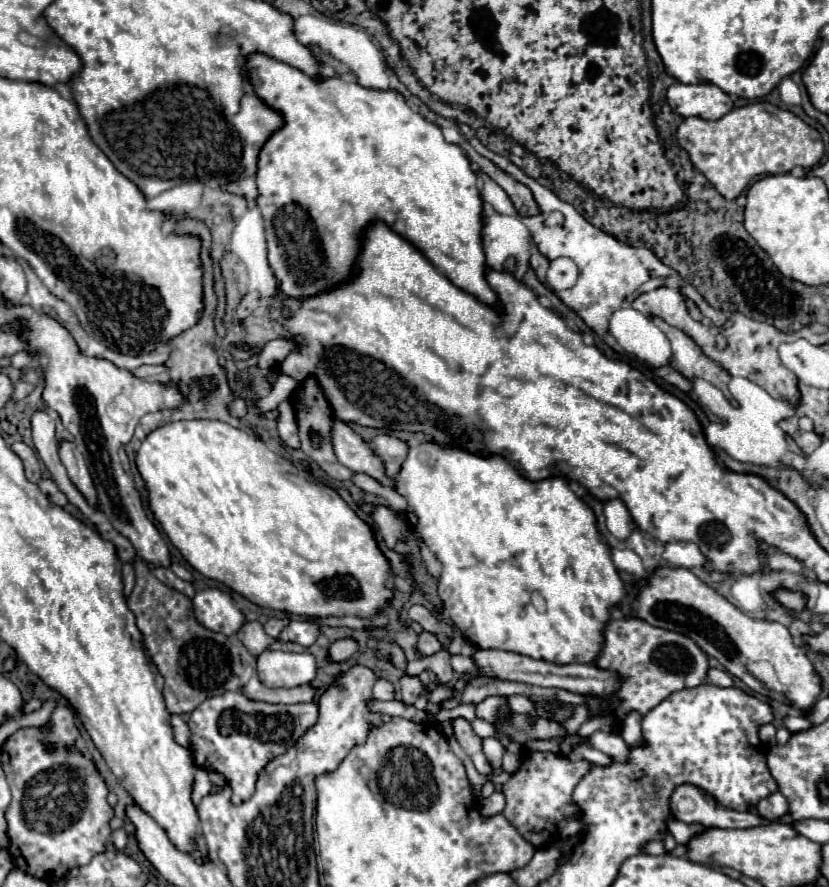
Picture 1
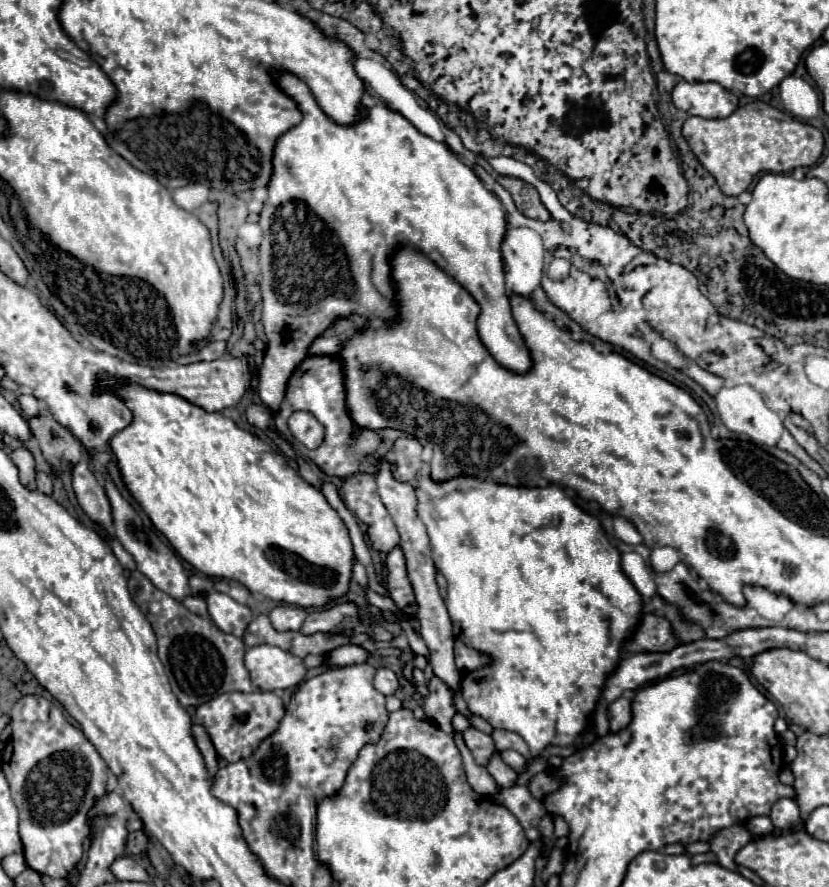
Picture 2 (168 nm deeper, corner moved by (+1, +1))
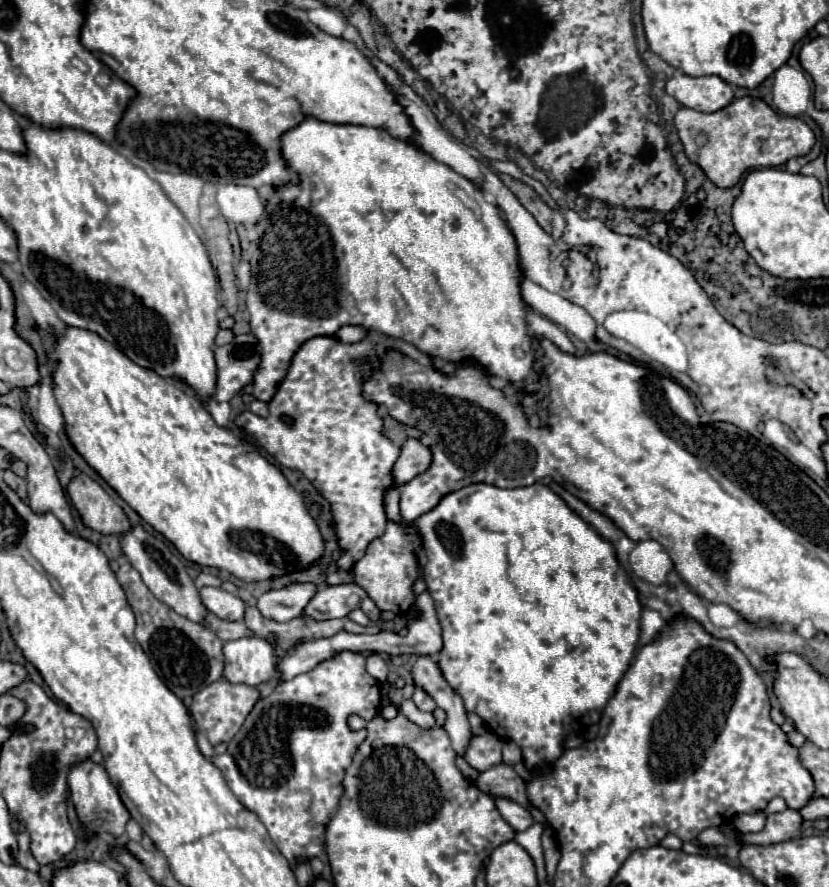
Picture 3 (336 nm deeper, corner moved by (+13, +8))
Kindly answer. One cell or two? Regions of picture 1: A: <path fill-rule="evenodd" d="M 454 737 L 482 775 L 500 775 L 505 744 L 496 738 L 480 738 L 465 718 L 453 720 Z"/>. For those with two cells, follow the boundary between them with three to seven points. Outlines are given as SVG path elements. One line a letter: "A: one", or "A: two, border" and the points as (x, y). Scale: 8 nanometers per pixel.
A: two, border (482, 738), (482, 751), (489, 763), (491, 774)

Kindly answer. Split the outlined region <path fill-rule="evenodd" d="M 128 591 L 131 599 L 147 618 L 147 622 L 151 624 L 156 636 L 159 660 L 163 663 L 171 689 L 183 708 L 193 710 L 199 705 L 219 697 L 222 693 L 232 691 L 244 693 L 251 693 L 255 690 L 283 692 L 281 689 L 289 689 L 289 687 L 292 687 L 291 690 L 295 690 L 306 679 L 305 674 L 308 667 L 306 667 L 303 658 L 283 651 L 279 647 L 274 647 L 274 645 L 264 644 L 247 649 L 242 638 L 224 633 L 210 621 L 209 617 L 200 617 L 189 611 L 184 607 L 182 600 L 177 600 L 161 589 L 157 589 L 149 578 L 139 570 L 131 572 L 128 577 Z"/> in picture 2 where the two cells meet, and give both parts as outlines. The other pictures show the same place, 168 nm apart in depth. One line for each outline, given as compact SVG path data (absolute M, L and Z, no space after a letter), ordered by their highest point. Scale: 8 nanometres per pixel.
M139 570L131 572L128 577L128 591L151 624L156 636L159 660L163 663L171 689L183 708L193 710L222 693L251 693L260 690L254 687L245 667L247 648L242 638L224 633L209 617L200 617L189 611L182 600L157 589Z
M266 644L248 648L244 662L254 687L267 692L295 690L306 679L308 669L298 655Z

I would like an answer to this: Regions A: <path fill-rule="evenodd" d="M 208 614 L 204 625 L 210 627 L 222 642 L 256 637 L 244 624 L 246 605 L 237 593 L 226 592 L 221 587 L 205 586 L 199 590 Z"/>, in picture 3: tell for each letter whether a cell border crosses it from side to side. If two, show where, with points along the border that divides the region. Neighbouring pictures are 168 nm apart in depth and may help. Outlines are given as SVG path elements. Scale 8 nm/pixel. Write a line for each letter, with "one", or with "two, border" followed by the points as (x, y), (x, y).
A: two, border (208, 613), (214, 613), (218, 617), (231, 621), (236, 619), (243, 621)

